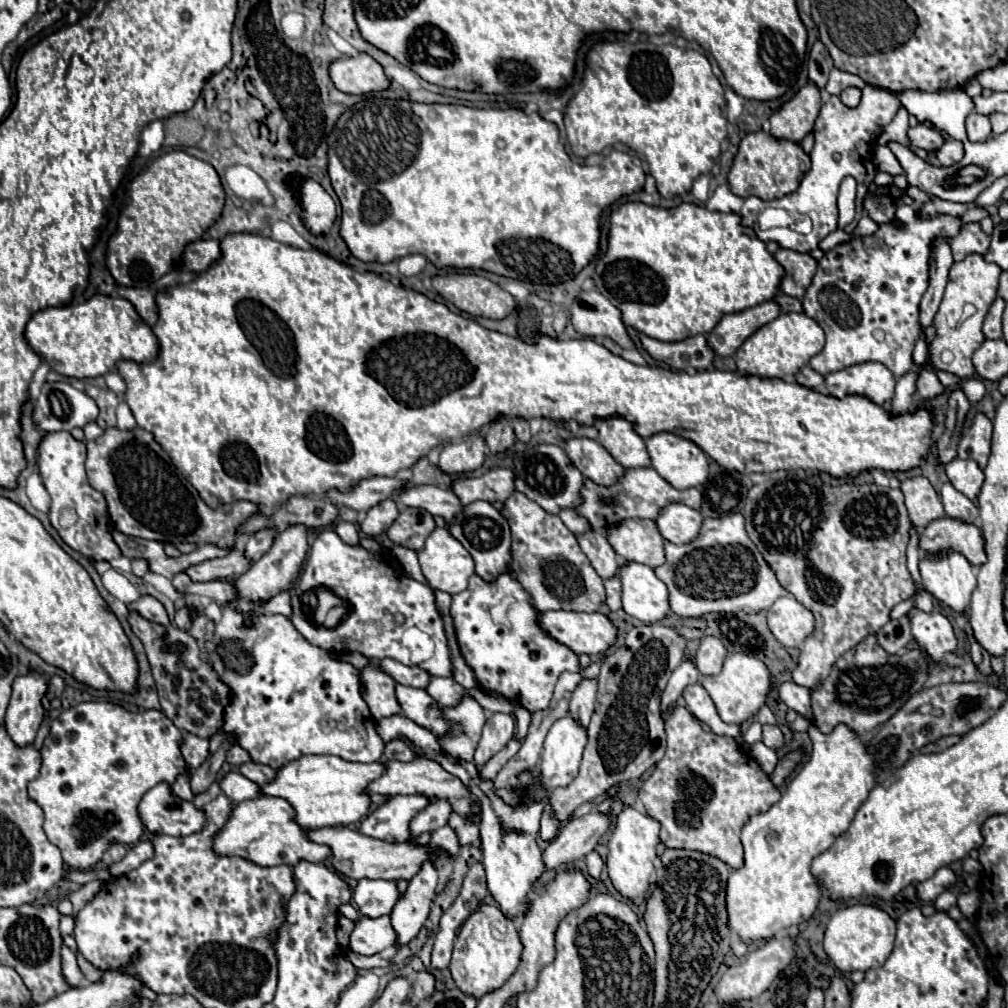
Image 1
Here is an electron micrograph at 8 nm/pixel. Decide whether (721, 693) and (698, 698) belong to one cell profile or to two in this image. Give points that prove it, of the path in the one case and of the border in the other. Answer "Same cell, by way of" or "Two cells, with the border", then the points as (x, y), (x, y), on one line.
Two cells, with the border (699, 683), (702, 684), (702, 687), (706, 689), (708, 695), (712, 698), (718, 715), (724, 723), (741, 724)

